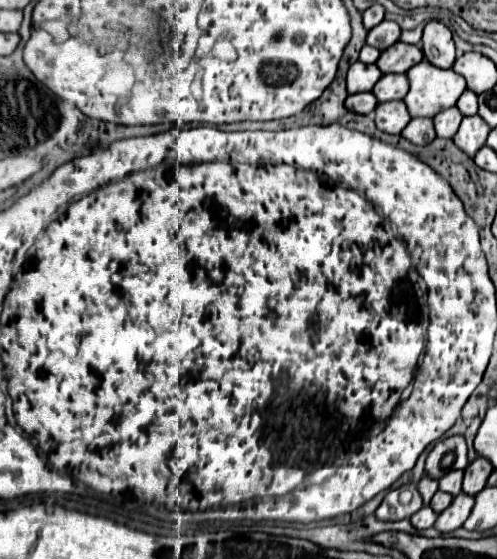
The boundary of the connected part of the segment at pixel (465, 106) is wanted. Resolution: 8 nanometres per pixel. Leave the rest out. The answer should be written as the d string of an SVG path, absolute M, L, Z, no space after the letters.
M466 89L466 91L460 95L456 107L460 109L462 115L476 115L476 111L478 111L478 97L476 97L476 93L472 93L472 91Z

